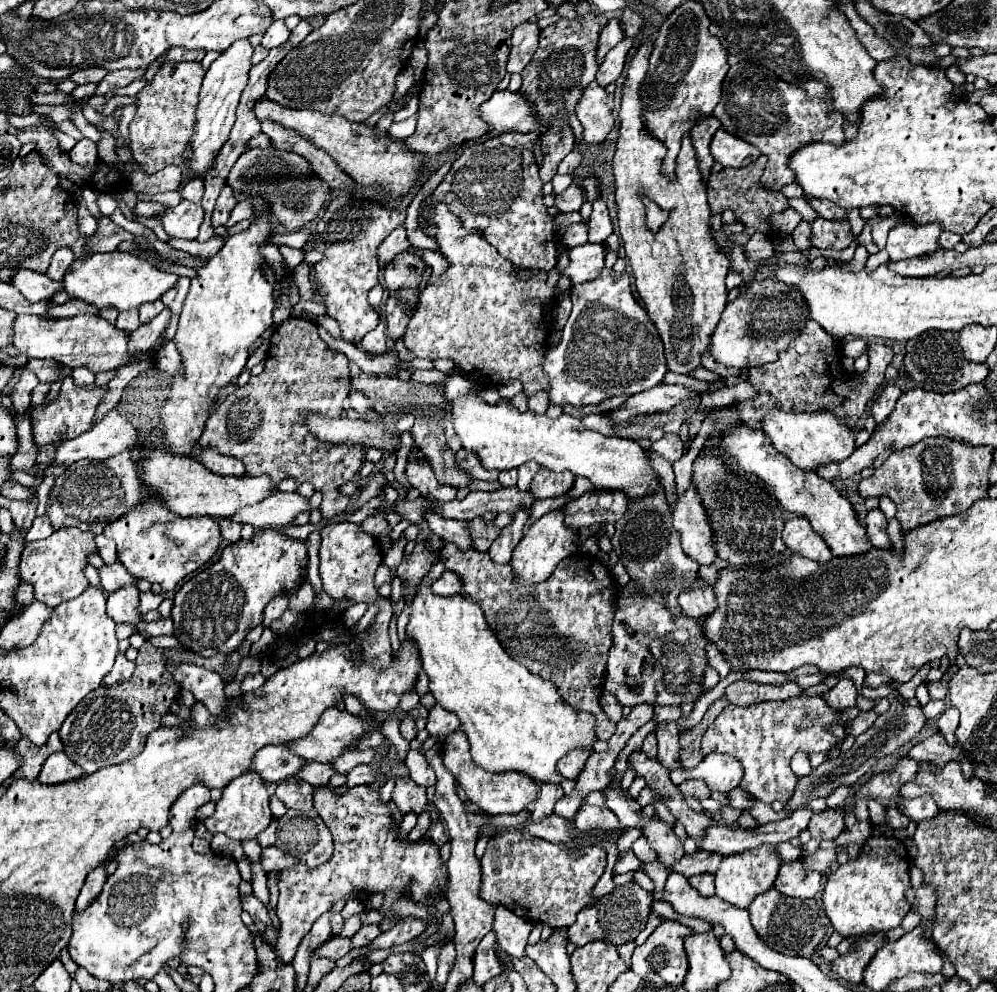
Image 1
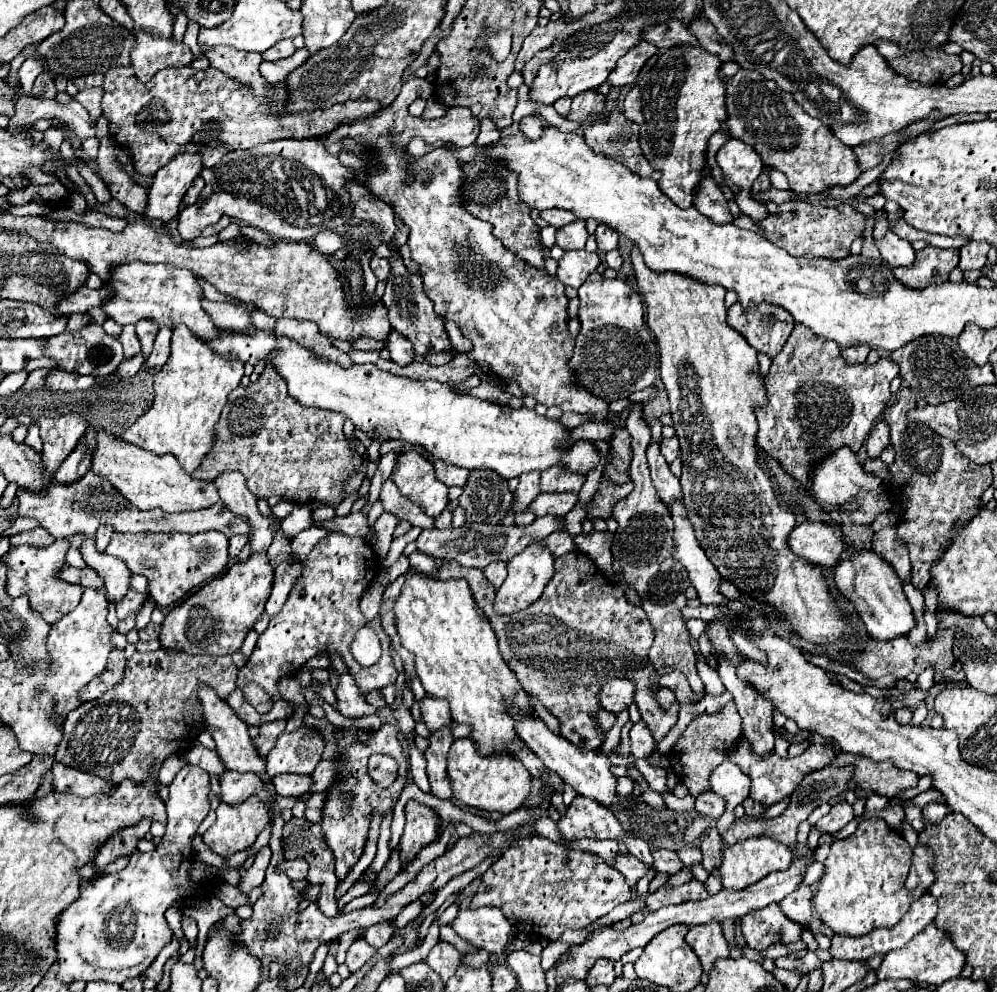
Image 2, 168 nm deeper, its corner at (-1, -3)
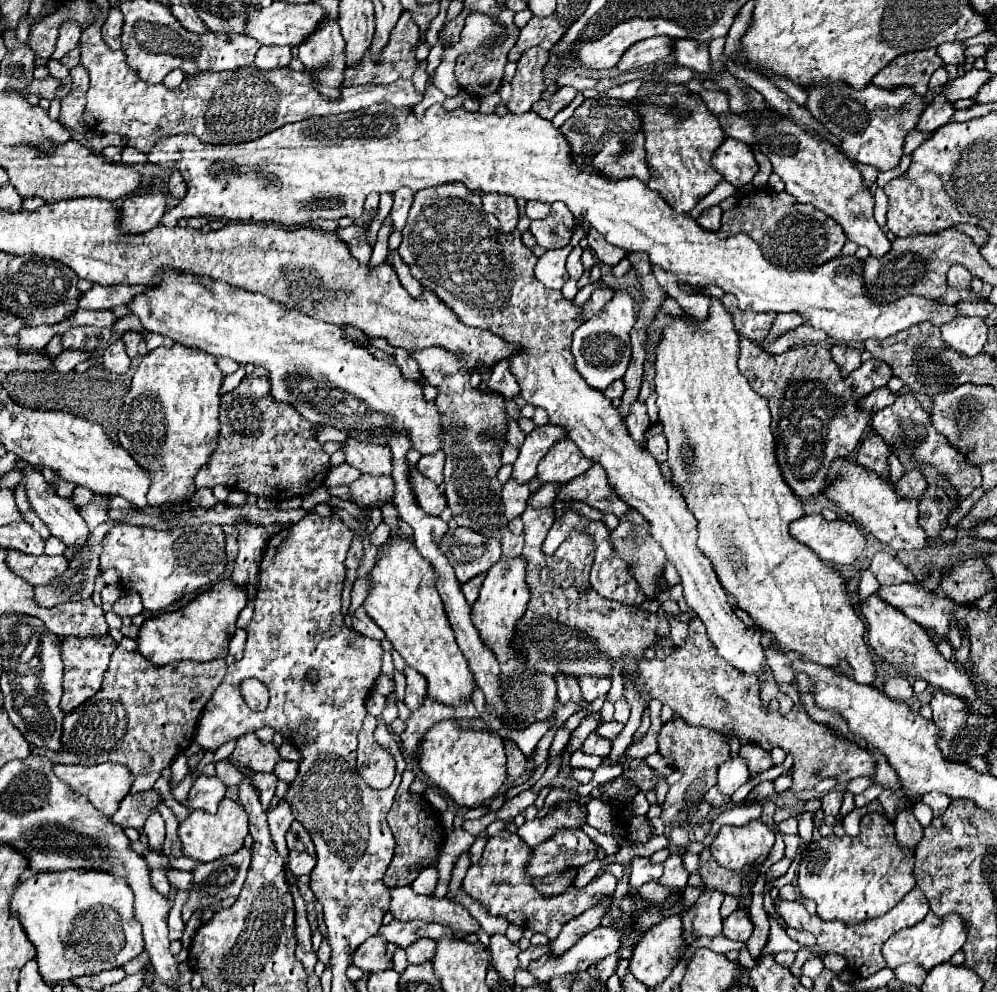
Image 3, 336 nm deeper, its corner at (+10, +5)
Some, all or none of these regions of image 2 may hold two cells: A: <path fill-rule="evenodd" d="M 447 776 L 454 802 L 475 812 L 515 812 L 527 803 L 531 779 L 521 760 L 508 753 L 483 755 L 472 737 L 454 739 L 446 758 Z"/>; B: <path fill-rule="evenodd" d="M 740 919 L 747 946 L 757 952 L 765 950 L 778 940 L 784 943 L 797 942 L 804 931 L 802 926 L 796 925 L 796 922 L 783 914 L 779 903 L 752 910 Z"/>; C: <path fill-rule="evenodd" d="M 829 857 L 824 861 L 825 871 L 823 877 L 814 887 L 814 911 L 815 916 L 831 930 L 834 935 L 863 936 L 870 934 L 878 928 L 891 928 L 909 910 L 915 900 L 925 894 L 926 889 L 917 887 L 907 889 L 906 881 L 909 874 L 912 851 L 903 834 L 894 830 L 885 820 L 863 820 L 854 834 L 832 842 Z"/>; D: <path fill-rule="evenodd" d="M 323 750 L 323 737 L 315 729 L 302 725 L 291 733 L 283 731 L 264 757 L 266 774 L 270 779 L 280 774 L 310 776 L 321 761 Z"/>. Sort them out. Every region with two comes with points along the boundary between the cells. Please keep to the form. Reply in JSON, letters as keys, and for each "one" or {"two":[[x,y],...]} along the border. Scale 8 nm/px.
{"A":"one","B":"one","C":"one","D":"one"}

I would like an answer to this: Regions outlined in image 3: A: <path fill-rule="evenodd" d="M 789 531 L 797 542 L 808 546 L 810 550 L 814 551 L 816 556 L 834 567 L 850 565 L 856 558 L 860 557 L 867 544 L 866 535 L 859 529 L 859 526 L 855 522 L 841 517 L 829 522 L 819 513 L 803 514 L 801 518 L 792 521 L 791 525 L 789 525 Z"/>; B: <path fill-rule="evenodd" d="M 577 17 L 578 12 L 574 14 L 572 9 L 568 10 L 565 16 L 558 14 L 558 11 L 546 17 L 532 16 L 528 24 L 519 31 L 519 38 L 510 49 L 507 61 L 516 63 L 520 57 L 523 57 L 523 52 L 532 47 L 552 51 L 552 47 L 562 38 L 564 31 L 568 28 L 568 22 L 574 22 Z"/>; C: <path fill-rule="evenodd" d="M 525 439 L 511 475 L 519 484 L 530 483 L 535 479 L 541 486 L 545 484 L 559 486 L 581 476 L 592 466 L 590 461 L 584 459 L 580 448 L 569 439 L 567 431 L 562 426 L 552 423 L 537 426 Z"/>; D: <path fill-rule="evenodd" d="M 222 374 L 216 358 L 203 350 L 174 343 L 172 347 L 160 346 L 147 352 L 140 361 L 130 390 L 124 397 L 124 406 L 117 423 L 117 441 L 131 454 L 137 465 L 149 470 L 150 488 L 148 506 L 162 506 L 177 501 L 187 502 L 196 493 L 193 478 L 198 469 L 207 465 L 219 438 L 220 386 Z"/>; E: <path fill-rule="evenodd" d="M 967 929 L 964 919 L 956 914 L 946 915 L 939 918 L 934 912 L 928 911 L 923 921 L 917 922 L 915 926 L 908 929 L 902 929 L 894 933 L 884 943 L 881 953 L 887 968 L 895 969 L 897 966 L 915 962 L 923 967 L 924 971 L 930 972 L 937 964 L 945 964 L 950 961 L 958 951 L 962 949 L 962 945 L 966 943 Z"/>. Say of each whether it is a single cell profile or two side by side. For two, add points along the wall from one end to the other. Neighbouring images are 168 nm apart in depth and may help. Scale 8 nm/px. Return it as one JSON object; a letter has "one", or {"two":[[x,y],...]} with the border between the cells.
{"A":"one","B":"one","C":{"two":[[569,439],[557,441],[545,453],[537,463],[535,478]]},"D":"one","E":"one"}

